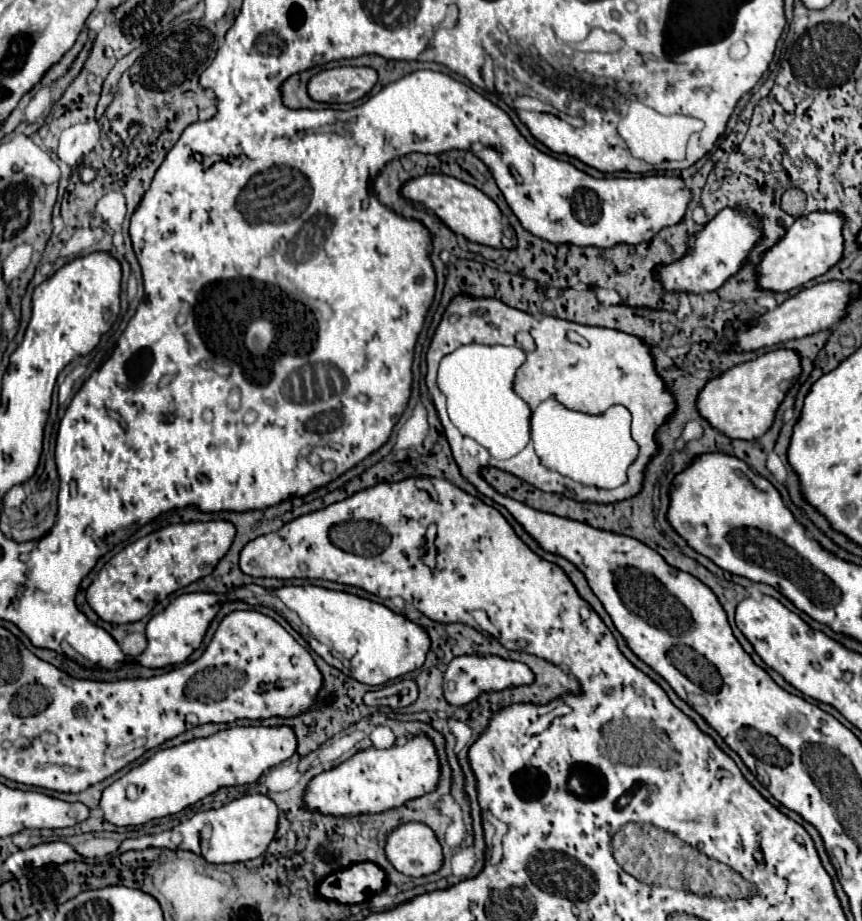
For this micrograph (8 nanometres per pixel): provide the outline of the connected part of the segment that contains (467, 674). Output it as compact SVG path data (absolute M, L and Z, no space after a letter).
M463 655L455 657L447 669L445 669L443 679L445 679L445 699L451 705L459 706L459 703L469 703L481 695L481 689L491 689L499 691L505 689L507 685L525 685L533 681L533 673L529 667L517 661L505 661L501 657L477 657L477 655Z

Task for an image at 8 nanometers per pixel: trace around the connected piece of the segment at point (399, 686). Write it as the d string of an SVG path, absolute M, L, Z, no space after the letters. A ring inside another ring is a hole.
M401 679L397 683L383 687L381 691L367 693L365 705L386 706L391 709L403 709L409 707L417 700L417 685L411 679Z

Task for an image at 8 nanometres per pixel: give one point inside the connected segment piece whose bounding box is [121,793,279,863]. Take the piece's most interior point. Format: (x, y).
(241, 830)

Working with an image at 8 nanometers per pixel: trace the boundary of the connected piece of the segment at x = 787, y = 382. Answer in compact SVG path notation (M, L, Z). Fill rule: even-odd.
M769 351L753 361L727 369L715 379L709 379L707 387L699 391L699 413L713 429L731 439L757 439L771 427L779 403L799 373L801 363L795 351Z

